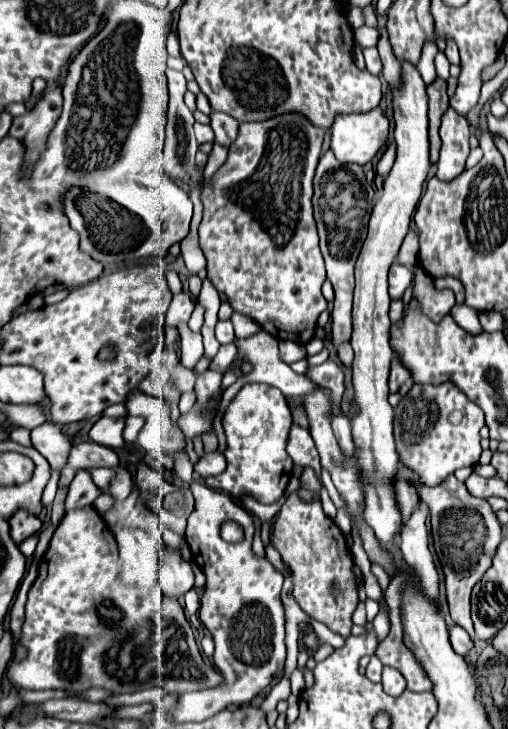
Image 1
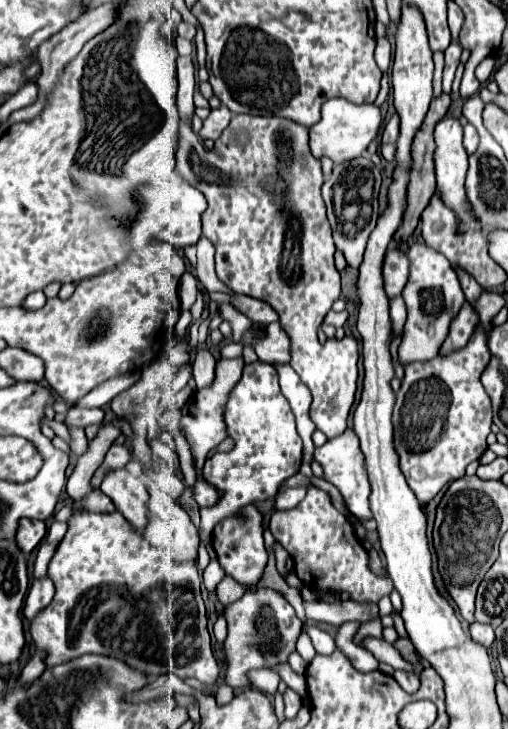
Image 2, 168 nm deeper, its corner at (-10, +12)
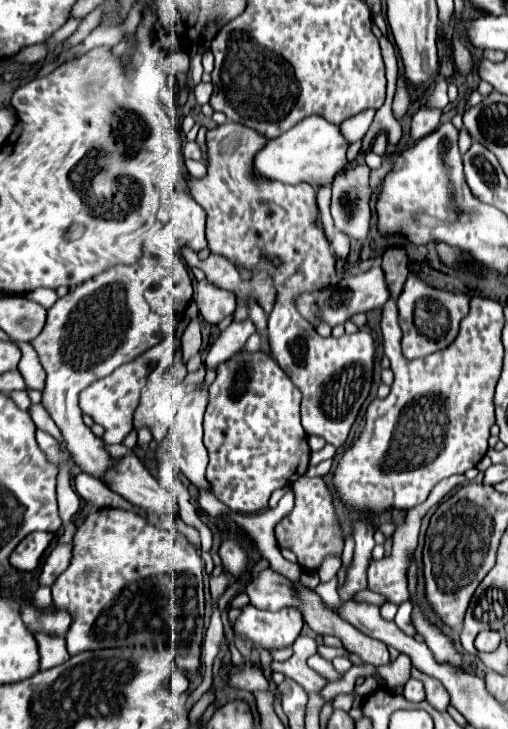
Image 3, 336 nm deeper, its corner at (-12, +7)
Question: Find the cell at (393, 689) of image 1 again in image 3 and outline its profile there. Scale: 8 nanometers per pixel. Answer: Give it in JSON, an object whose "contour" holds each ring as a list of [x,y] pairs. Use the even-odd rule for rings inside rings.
{"contour":[[[408,679],[408,683],[404,685],[404,697],[408,701],[422,701],[424,699],[424,685],[420,685],[418,679]]]}

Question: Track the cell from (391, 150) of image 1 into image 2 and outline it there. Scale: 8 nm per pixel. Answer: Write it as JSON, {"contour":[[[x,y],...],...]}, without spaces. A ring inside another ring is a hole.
{"contour":[[[392,114],[392,118],[382,128],[382,142],[396,142],[400,130],[400,118],[398,114]]]}

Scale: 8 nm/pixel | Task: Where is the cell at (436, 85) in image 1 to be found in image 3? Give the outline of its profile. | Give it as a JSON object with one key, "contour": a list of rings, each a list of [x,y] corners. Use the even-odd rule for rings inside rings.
{"contour":[[[402,247],[386,249],[382,255],[382,269],[386,273],[386,281],[388,281],[388,289],[390,289],[392,297],[398,297],[408,273],[410,273],[406,251]]]}

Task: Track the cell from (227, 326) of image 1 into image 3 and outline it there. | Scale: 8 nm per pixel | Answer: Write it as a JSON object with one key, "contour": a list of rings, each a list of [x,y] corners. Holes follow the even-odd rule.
{"contour":[[[202,279],[198,283],[198,293],[196,293],[194,301],[200,309],[200,315],[210,325],[218,325],[224,317],[232,315],[234,309],[236,309],[234,295],[230,295],[226,291],[220,291],[212,283],[208,283],[206,279]]]}

